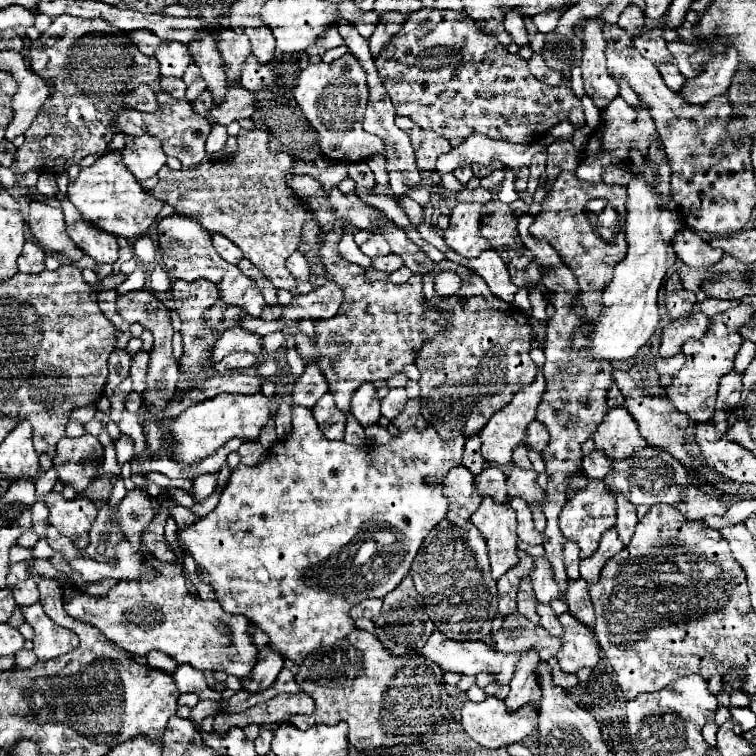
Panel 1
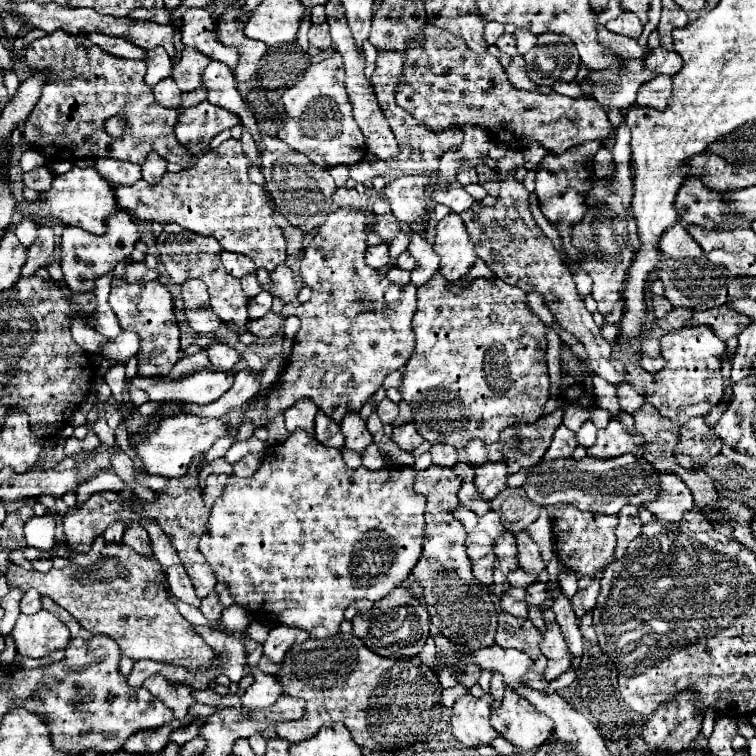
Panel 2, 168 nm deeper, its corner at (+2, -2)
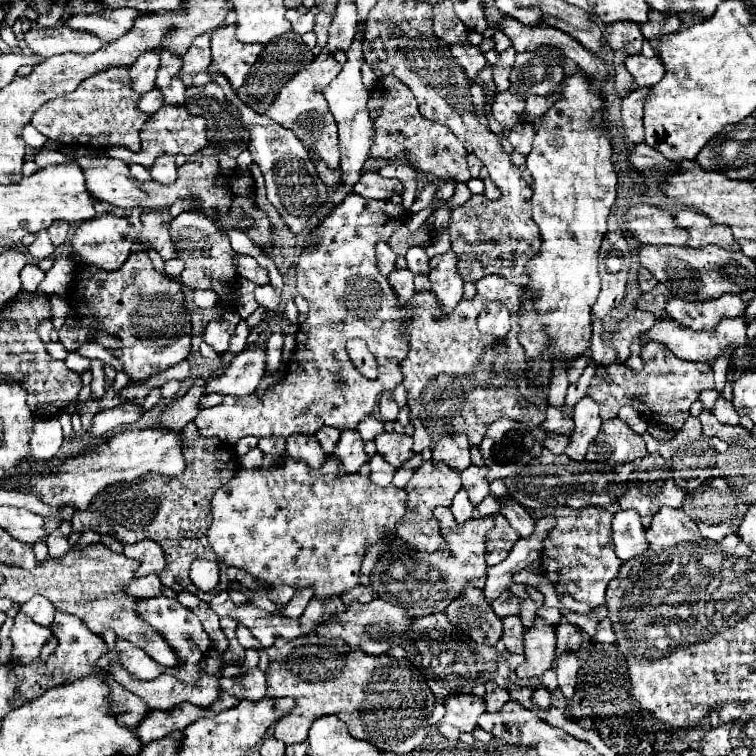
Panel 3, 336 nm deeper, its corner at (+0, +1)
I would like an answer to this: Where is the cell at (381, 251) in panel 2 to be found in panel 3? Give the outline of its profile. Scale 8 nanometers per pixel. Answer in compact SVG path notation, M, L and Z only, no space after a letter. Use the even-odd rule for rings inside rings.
M378 243L376 245L376 265L378 271L388 277L394 271L394 263L396 263L396 253L390 249L388 243Z

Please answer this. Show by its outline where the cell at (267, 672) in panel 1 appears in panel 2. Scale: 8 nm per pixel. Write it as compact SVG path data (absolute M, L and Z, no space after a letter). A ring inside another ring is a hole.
M274 626L270 628L270 634L268 634L268 640L264 642L264 650L262 654L266 658L270 658L272 662L280 664L284 660L284 654L288 652L288 648L292 644L300 644L308 640L308 634L300 632L298 628L284 628L284 626Z

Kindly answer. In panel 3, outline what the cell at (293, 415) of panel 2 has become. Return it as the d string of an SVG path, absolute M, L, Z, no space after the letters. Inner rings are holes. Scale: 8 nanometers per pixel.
M288 437L286 439L286 457L304 461L312 469L320 469L326 463L326 453L322 453L322 447L314 437Z

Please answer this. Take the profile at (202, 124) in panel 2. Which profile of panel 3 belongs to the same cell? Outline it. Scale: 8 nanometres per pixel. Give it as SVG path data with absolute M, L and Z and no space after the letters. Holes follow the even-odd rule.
M160 107L156 113L150 115L148 123L144 123L144 127L140 131L140 139L142 139L140 153L132 153L126 147L104 147L104 149L90 149L90 151L92 153L104 153L108 157L118 157L118 159L126 161L128 165L138 163L144 169L150 169L154 165L156 157L162 155L162 153L192 155L192 153L204 149L208 145L206 121L202 117L192 117L184 107Z

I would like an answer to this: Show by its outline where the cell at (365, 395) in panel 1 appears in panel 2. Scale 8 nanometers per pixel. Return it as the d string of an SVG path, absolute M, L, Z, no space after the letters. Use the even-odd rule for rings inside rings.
M348 412L342 420L342 432L346 436L346 446L360 452L372 444L372 434L368 432L368 426L366 426L366 420L360 416L360 412Z

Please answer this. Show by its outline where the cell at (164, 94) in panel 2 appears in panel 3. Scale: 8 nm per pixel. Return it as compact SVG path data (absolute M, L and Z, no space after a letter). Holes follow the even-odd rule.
M152 89L150 93L146 93L146 95L140 97L140 109L142 109L146 115L154 113L154 109L160 109L162 105L164 105L164 103L162 103L162 95L160 95L158 89Z

